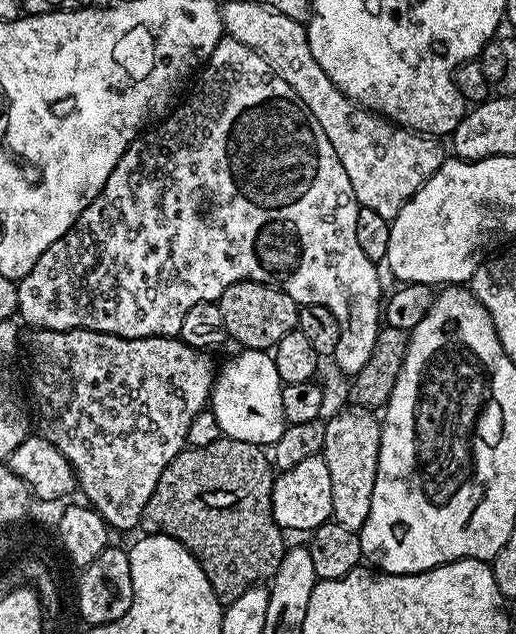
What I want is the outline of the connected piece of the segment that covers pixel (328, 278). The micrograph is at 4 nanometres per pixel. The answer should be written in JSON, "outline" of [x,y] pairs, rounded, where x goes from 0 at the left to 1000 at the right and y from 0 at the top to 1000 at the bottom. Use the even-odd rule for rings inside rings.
{"outline":[[[434,57],[421,69],[421,76],[413,76],[407,95],[391,106],[384,123],[386,137],[382,137],[370,150],[366,150],[368,147],[360,150],[360,155],[364,153],[362,162],[359,162],[359,155],[359,159],[353,164],[341,166],[314,191],[279,205],[269,216],[262,218],[250,227],[250,233],[238,241],[234,252],[227,252],[227,265],[219,265],[211,284],[203,284],[203,290],[196,297],[192,308],[157,333],[149,349],[130,361],[126,374],[112,375],[107,383],[78,404],[72,410],[72,416],[64,416],[64,423],[58,429],[54,429],[47,438],[35,440],[35,500],[43,503],[47,509],[52,506],[56,513],[68,514],[66,519],[70,522],[165,519],[194,521],[200,527],[225,527],[229,533],[335,533],[347,525],[351,505],[359,505],[359,492],[366,492],[366,486],[374,486],[374,479],[422,476],[424,468],[448,451],[459,450],[461,445],[516,445],[523,450],[541,453],[543,457],[550,457],[583,486],[591,483],[628,483],[641,489],[659,505],[661,558],[672,563],[659,568],[657,584],[665,590],[674,590],[674,593],[696,590],[700,584],[707,580],[707,574],[715,568],[715,562],[731,543],[731,530],[738,519],[736,509],[727,509],[727,468],[734,464],[734,432],[727,427],[733,426],[729,415],[719,413],[715,404],[707,404],[707,397],[700,397],[700,390],[692,386],[692,334],[696,333],[698,322],[688,312],[684,290],[676,290],[676,278],[669,278],[669,265],[661,265],[661,252],[653,252],[653,240],[645,240],[645,227],[638,227],[638,215],[630,215],[622,196],[614,196],[614,183],[607,183],[607,177],[599,177],[599,170],[587,162],[583,151],[576,151],[576,145],[568,145],[568,139],[560,139],[560,132],[552,132],[552,126],[547,120],[543,120],[504,85],[490,82],[490,76],[467,69],[467,63],[452,63],[450,60]]]}

